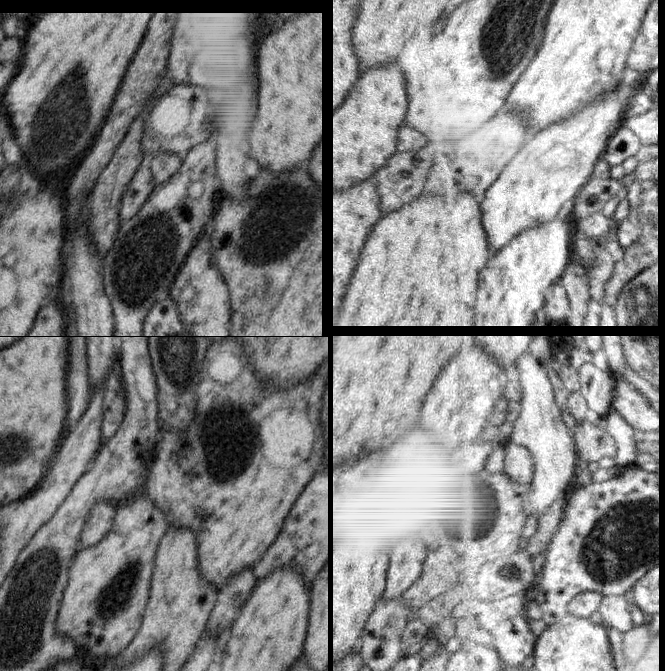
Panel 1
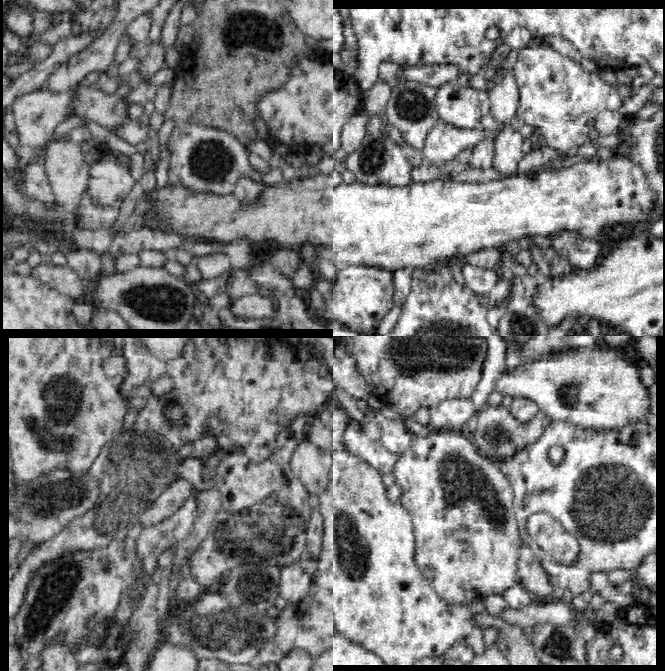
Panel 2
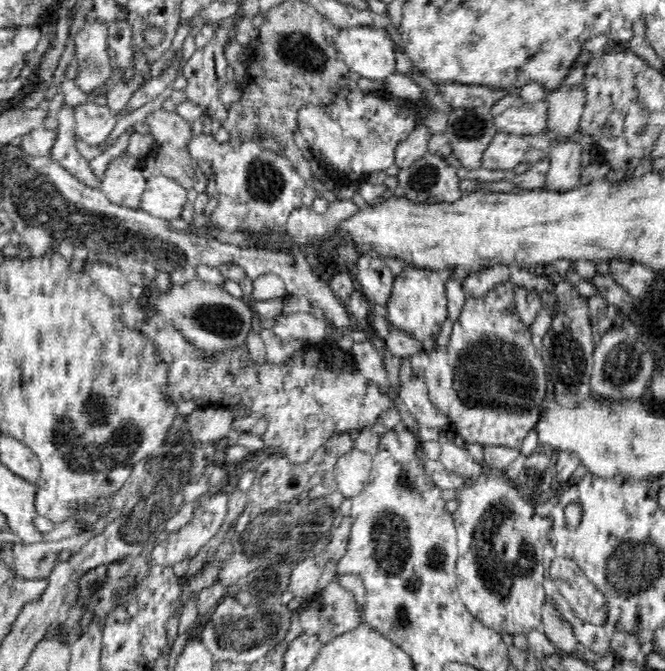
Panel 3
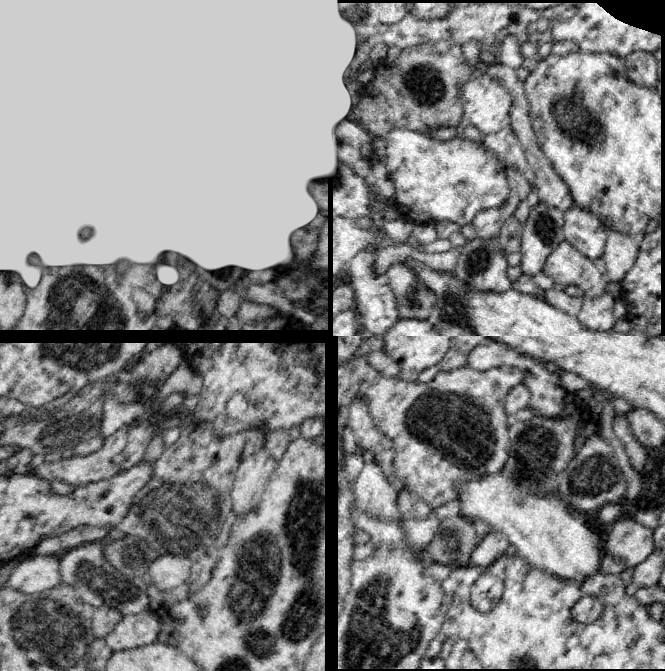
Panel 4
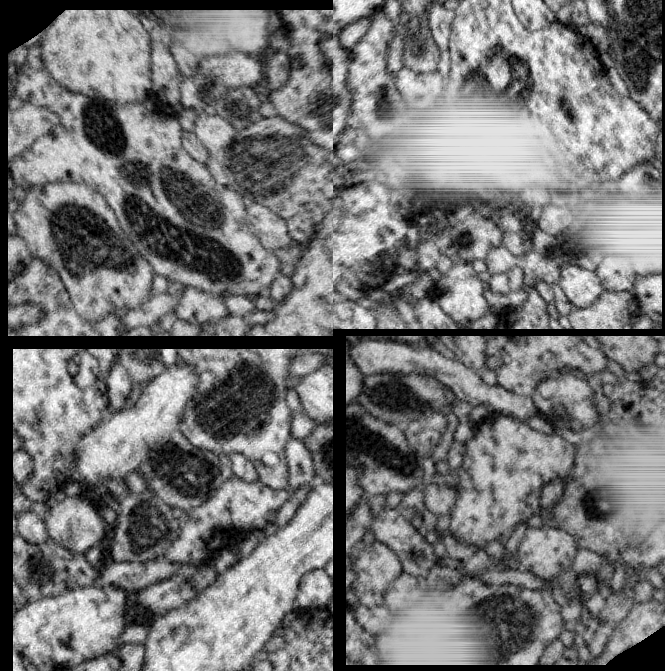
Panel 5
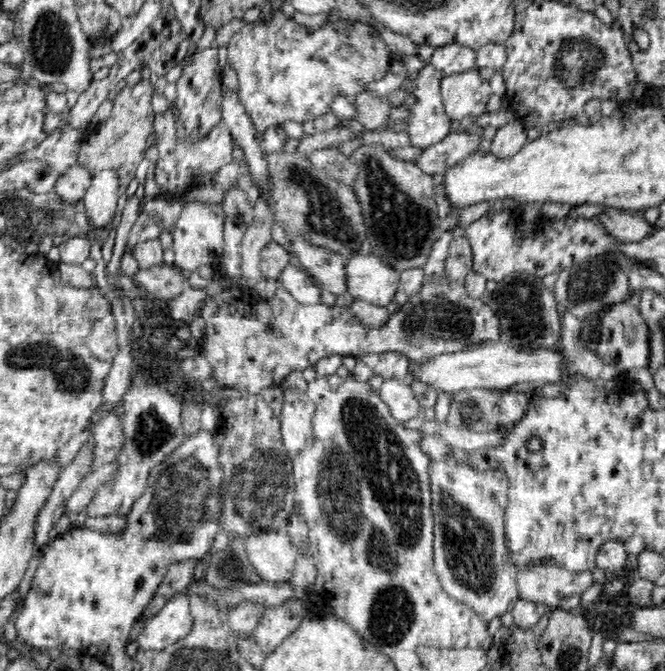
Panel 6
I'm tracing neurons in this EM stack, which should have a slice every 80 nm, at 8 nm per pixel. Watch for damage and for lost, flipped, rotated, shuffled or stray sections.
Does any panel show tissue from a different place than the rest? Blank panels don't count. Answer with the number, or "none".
1

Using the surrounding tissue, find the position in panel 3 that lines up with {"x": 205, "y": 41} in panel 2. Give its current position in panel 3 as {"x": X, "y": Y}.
{"x": 259, "y": 59}

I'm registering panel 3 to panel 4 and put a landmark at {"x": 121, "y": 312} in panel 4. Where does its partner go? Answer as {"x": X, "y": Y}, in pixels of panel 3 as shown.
{"x": 135, "y": 415}

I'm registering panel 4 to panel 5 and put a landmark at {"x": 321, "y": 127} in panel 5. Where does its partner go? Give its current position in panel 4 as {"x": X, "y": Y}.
{"x": 136, "y": 487}

